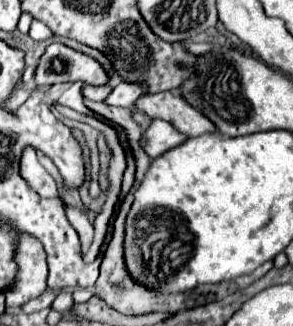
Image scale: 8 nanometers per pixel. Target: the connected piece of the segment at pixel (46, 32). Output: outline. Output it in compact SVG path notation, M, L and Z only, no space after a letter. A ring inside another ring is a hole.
M33 20L31 22L31 30L29 30L29 36L33 38L33 40L47 40L47 38L51 38L53 36L53 32L43 24L43 22L37 22L37 20Z

